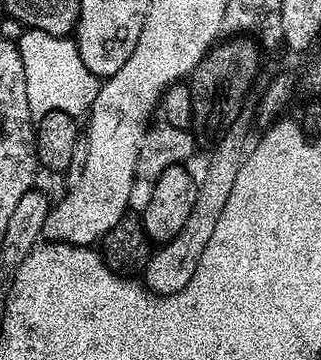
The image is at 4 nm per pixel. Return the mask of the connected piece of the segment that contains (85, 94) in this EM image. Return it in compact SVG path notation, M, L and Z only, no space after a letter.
M31 28L25 29L23 33L18 38L18 45L26 76L26 100L30 104L33 119L38 120L50 112L83 115L96 99L98 79L86 68L86 64L82 64L82 56L75 41L68 36L59 38Z

